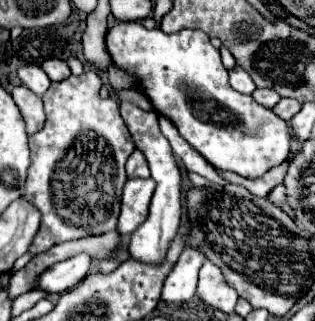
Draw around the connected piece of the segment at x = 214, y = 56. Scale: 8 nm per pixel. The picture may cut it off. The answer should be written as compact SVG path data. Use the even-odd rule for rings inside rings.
M116 23L106 33L106 49L114 65L136 79L134 89L150 99L154 111L170 119L180 135L216 169L226 169L242 177L256 179L288 157L292 141L296 141L290 125L276 117L272 109L258 105L250 95L242 95L230 87L228 69L222 65L220 51L212 47L210 37L204 31L184 29L178 33L164 33L162 29L150 31L142 23Z

